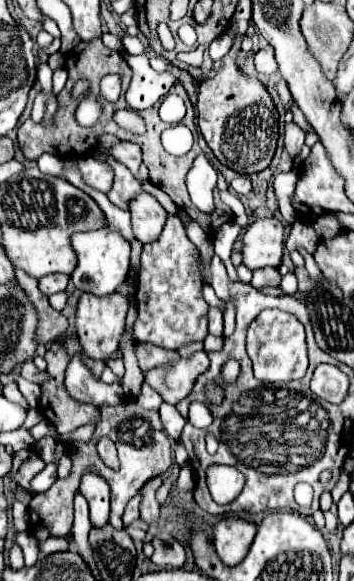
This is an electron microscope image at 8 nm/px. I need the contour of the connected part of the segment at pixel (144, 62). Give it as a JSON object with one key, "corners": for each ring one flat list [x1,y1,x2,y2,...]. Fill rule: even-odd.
{"corners":[[125,55,125,61,133,69,133,79,125,93,131,109,147,109,155,105,161,97,169,93,169,89,177,81,177,77,169,71,157,73,155,69,151,69,147,55]]}

